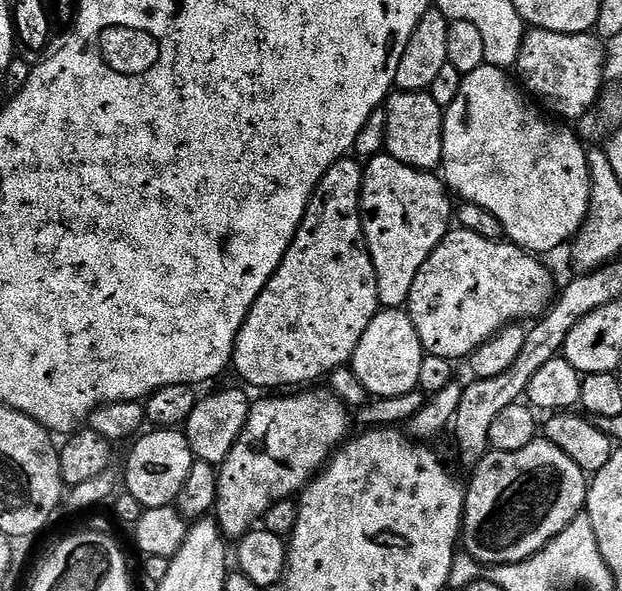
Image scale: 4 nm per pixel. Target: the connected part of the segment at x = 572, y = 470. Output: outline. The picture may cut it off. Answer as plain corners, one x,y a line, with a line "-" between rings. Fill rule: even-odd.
545,439
535,440
523,451
489,453
477,464
473,474
464,494
463,531
472,537
476,557
489,567
521,563
537,554
586,508
589,486
586,473
561,448

